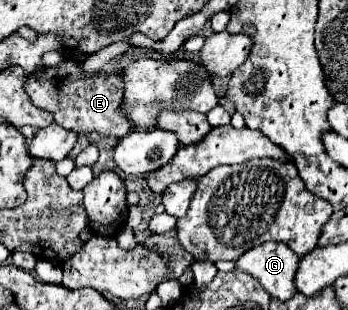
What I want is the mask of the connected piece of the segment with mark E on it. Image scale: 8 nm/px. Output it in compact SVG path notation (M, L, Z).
M63 59L57 67L43 67L25 79L25 93L37 107L53 113L55 123L61 127L85 135L97 131L99 135L113 135L119 139L133 129L133 123L121 113L123 89L125 85L119 73L85 73L77 59Z

